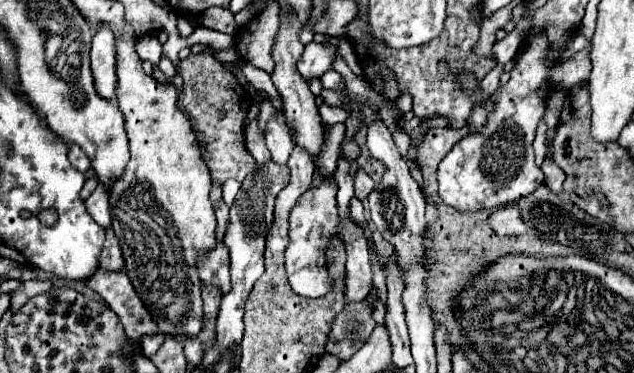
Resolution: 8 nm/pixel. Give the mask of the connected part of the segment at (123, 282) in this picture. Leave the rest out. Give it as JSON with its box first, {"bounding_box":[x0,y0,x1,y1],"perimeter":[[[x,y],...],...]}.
{"bounding_box":[85,269,157,343],"perimeter":[[[97,269],[93,273],[93,281],[85,281],[87,287],[97,291],[107,305],[117,313],[121,323],[125,325],[125,333],[129,339],[139,343],[141,335],[155,335],[157,325],[149,317],[143,301],[137,297],[129,277],[125,271],[109,273],[107,269]]]}

